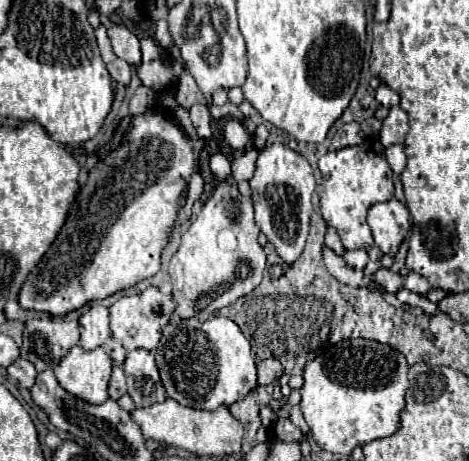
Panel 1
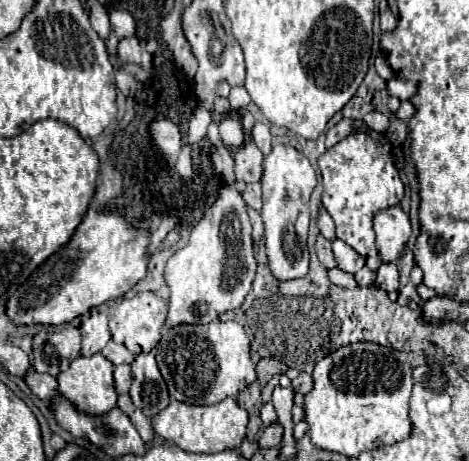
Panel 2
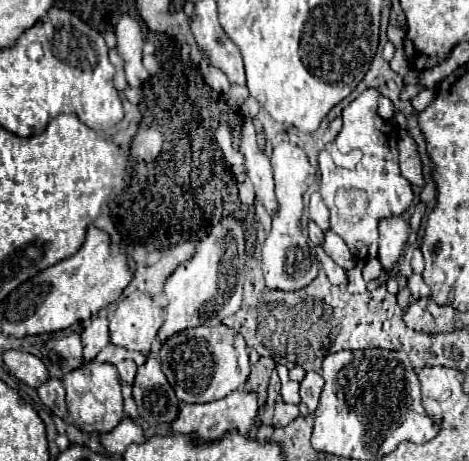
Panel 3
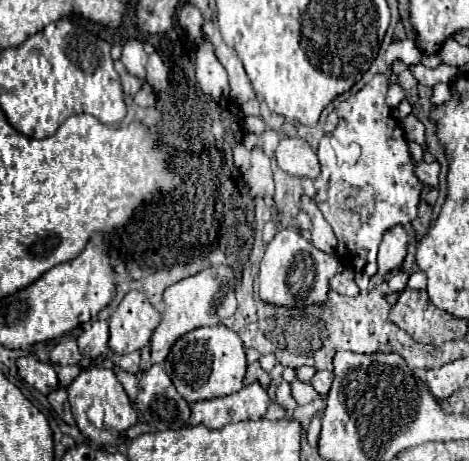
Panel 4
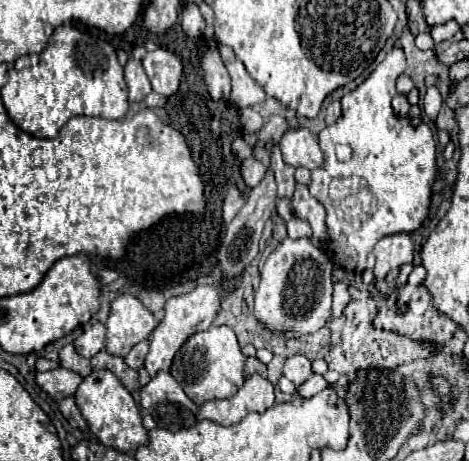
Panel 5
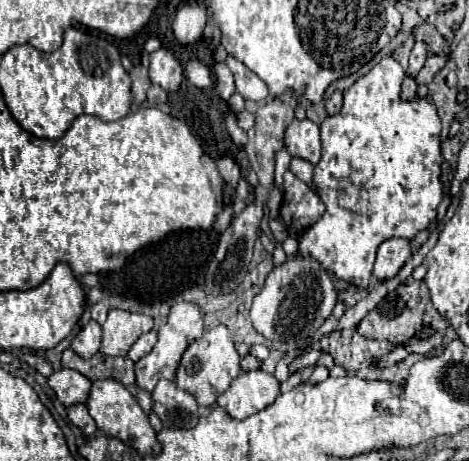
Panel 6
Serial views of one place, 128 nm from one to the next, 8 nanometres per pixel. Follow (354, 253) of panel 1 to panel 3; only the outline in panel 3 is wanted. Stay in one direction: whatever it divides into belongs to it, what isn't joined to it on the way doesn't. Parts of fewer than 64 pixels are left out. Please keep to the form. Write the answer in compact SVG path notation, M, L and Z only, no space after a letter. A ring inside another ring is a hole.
M332 232L324 234L324 244L322 244L324 252L344 270L352 270L356 266L356 260L352 256L352 252L348 252L348 246L344 244L344 240Z

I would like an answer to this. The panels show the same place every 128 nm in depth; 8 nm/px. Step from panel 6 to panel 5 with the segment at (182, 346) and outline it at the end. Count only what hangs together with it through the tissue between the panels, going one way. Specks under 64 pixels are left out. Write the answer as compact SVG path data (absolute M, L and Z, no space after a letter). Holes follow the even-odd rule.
M206 284L206 286L196 286L192 292L184 294L184 296L176 296L176 298L168 298L166 306L164 306L164 320L154 328L152 332L152 342L150 342L150 352L146 356L146 370L150 372L150 376L154 376L158 370L170 370L172 358L174 354L180 350L180 346L184 344L184 340L196 332L208 330L210 324L214 322L214 318L220 312L220 294L216 290L216 286Z

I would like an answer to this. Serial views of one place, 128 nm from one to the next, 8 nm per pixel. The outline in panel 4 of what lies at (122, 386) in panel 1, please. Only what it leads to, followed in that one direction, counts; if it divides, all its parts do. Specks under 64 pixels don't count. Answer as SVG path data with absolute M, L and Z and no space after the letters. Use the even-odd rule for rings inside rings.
M130 352L130 354L122 354L120 360L118 360L118 368L128 372L128 374L138 374L140 368L140 352Z

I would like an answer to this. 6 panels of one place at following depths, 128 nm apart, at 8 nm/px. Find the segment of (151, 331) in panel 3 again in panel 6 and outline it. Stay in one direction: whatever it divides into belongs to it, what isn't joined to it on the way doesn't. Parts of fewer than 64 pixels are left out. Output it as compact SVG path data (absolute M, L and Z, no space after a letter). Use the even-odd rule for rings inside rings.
M112 308L102 324L102 348L106 356L126 356L132 344L154 328L154 320L140 312Z

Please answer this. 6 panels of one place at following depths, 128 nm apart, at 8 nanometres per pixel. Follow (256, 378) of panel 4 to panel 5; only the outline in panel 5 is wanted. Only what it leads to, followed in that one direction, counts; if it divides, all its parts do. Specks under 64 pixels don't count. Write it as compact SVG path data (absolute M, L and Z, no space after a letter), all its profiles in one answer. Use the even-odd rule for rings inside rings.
M248 358L248 360L246 360L246 378L252 376L252 374L260 374L260 376L264 376L264 378L268 376L268 374L266 374L266 366L264 366L258 358Z

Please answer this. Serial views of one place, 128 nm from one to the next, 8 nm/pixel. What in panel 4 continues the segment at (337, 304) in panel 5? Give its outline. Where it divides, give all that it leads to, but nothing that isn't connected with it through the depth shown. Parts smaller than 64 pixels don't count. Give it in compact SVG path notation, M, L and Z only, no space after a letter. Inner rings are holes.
M346 268L344 272L336 274L336 276L330 280L330 288L332 288L332 290L336 290L338 294L358 296L358 294L360 294L360 288L356 286L354 276L356 276L356 272L354 272L354 270L350 270L350 268Z

